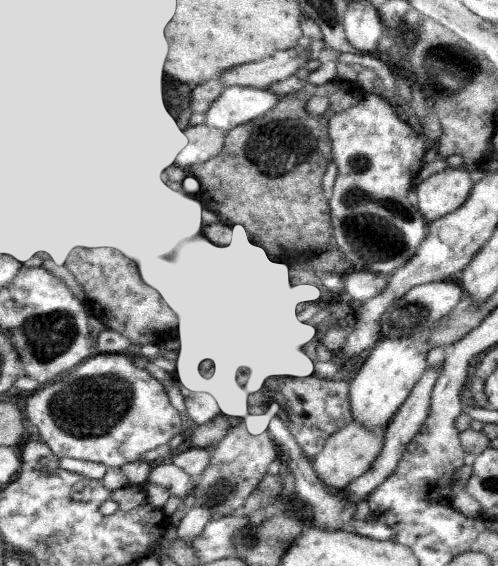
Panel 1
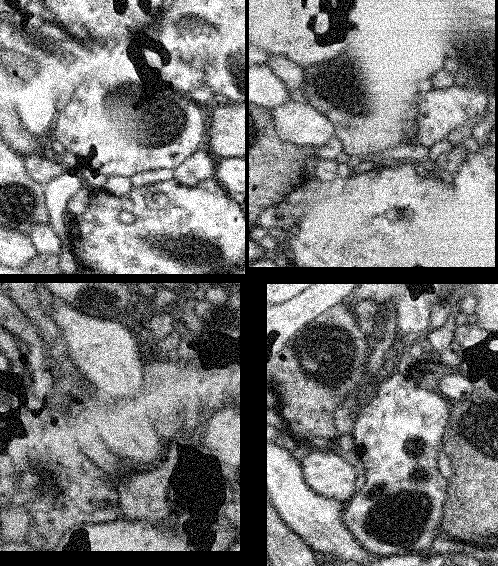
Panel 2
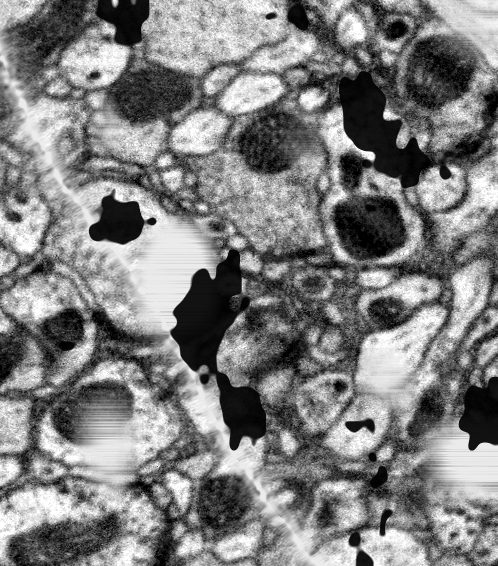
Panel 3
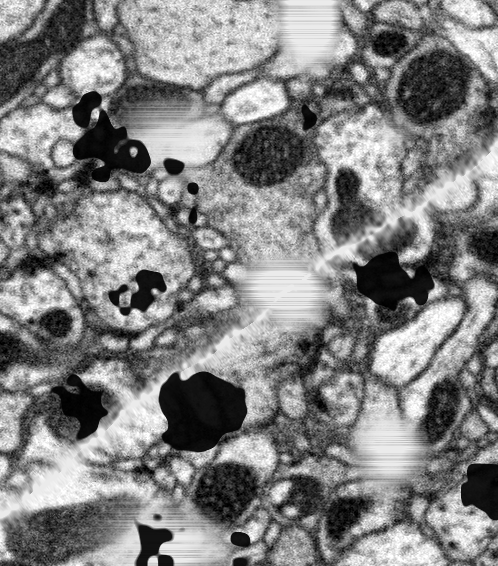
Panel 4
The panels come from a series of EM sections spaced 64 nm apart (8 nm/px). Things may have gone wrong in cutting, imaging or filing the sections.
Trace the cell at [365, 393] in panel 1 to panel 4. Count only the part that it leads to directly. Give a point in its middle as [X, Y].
[398, 355]

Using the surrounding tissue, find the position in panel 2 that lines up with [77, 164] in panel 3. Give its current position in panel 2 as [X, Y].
[419, 152]

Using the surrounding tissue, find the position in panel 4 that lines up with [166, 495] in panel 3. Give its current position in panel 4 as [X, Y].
[170, 483]

